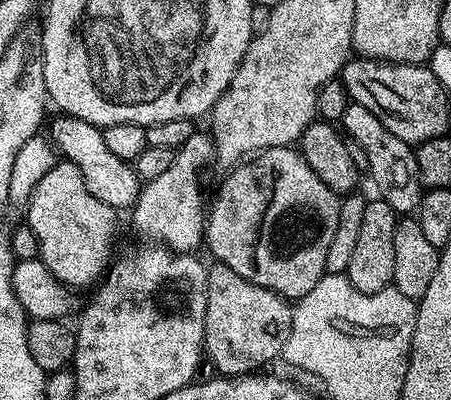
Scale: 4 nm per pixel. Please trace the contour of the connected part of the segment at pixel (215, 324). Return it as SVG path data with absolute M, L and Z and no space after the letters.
M221 264L207 269L204 350L207 355L210 353L219 375L252 374L261 371L265 362L274 357L277 359L288 340L288 332L292 332L293 315L291 303L274 290L264 288Z

